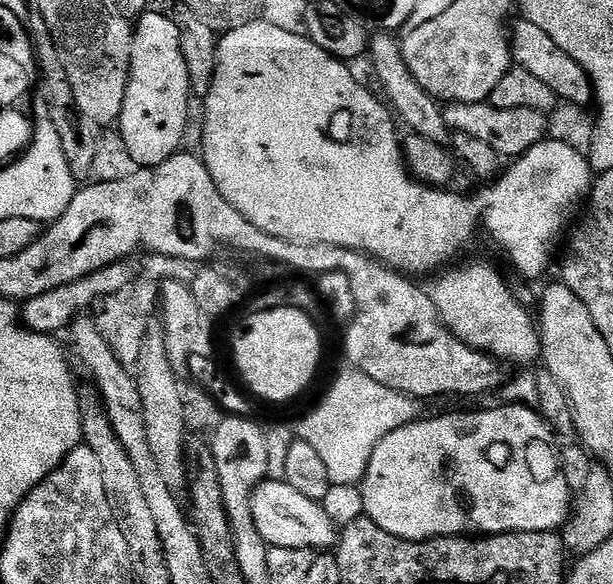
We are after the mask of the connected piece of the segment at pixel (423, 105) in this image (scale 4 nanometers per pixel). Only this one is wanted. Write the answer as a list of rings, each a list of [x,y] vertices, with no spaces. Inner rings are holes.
[[[383,30],[378,34],[380,36],[372,35],[369,40],[369,61],[375,67],[375,76],[383,87],[382,95],[386,103],[402,123],[404,120],[411,127],[410,131],[414,135],[433,138],[433,142],[438,144],[447,144],[453,133],[445,122],[440,101],[426,92],[421,82],[417,82],[417,78],[413,76],[413,70],[409,70],[409,66],[405,64],[402,43],[398,39],[394,40],[390,31]]]

